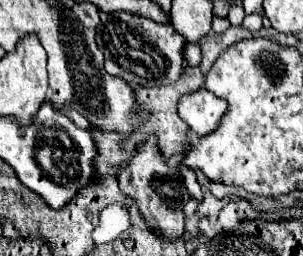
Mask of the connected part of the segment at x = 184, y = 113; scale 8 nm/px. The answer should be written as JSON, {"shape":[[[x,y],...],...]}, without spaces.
{"shape":[[[205,86],[199,88],[199,92],[191,92],[191,96],[183,96],[177,108],[179,116],[199,136],[213,132],[225,110],[227,110],[227,104],[223,104],[223,100],[211,94]]]}

